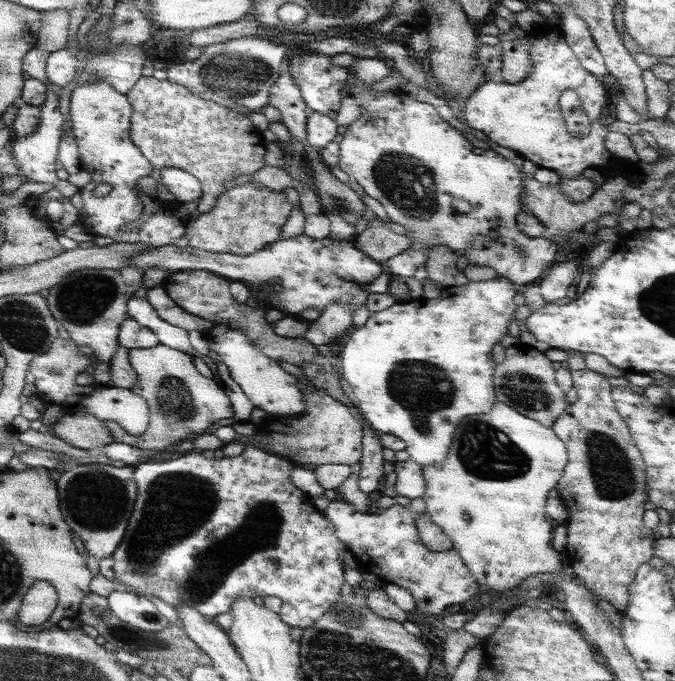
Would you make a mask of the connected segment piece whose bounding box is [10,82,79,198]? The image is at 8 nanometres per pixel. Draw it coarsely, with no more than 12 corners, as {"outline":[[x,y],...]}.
{"outline":[[58,86],[47,87],[36,130],[10,137],[12,158],[28,181],[64,197],[79,188],[56,175],[63,116]]}

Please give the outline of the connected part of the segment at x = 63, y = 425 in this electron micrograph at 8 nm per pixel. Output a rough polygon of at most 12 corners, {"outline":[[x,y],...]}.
{"outline":[[86,412],[62,416],[50,431],[82,450],[114,441]]}

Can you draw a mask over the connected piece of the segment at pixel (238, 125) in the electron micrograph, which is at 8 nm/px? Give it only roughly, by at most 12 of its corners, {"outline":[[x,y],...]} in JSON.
{"outline":[[144,75],[129,131],[156,172],[198,178],[200,214],[224,180],[264,168],[244,111]]}

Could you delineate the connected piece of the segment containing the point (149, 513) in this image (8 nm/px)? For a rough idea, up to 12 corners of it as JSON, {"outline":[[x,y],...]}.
{"outline":[[248,446],[133,466],[111,556],[130,592],[213,620],[341,596],[333,523]]}

